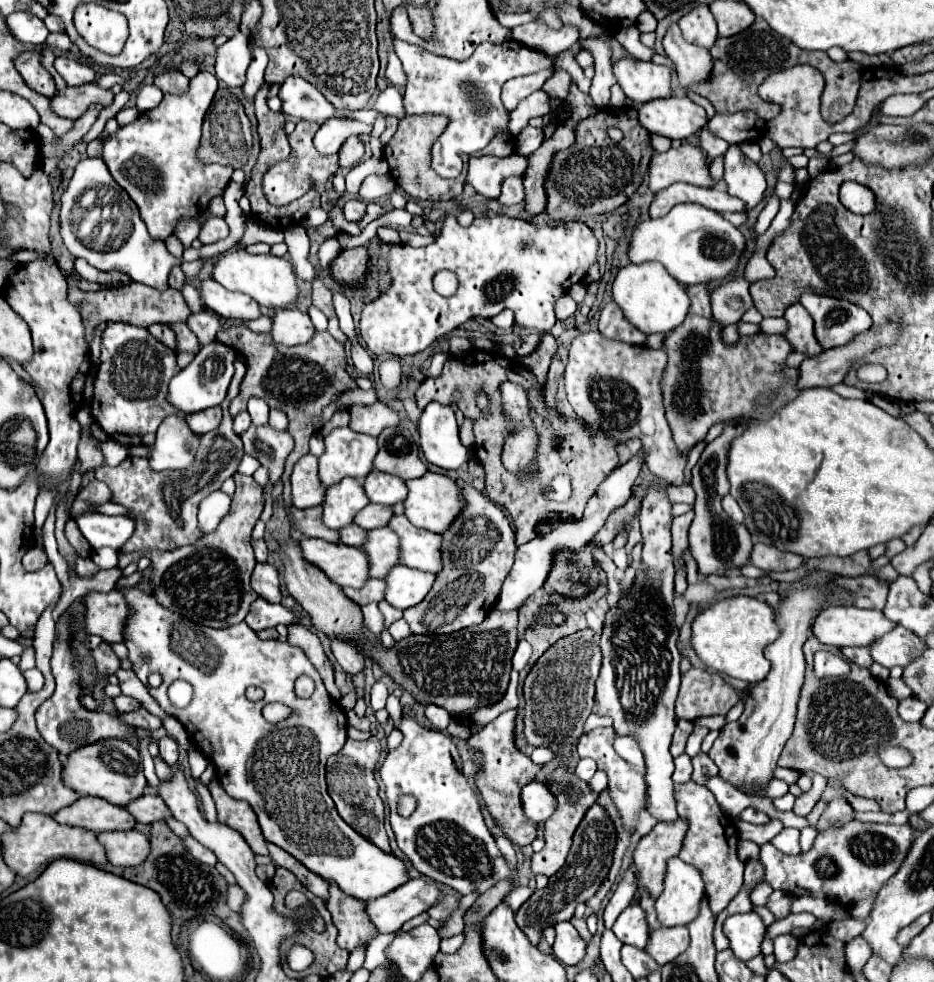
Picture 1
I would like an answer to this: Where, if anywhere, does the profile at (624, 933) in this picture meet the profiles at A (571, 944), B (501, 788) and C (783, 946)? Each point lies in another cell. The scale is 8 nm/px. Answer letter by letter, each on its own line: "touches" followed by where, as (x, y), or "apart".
A: apart
B: apart
C: apart

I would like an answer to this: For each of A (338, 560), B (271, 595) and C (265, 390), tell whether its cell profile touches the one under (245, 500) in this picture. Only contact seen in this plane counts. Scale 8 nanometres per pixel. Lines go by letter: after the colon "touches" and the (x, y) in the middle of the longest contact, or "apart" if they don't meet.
A: apart
B: touches (255, 591)
C: apart

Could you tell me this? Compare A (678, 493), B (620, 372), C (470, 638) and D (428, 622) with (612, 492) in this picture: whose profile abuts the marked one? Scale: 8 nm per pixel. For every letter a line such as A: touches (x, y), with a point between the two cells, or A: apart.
A: apart
B: touches (644, 455)
C: touches (505, 611)
D: touches (505, 578)

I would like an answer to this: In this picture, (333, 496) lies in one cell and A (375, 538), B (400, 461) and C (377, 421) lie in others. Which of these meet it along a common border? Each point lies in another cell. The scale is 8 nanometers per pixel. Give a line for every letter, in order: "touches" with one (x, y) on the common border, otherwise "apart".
A: apart
B: apart
C: apart

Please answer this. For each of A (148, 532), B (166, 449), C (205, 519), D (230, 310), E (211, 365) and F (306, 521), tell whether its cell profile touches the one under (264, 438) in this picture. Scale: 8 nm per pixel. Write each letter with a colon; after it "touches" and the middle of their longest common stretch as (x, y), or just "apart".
A: touches (242, 444)
B: apart
C: apart
D: apart
E: apart
F: apart

